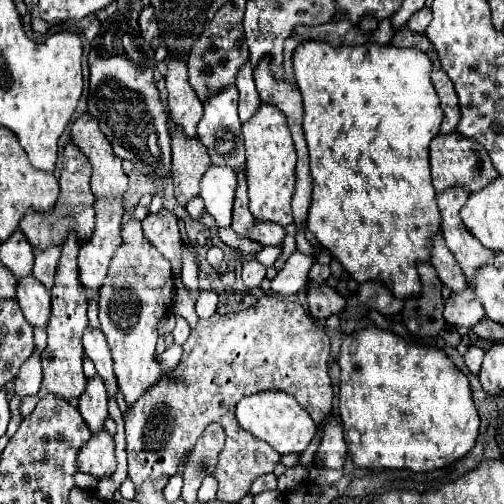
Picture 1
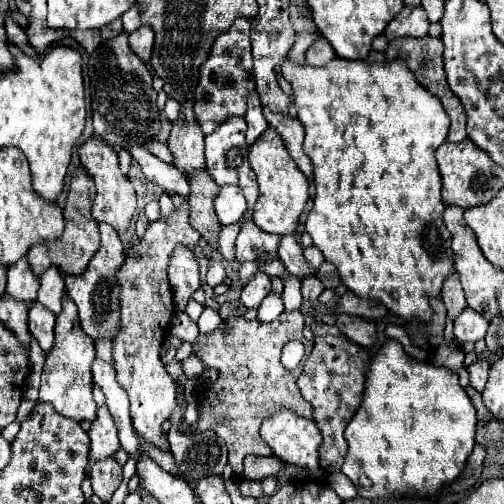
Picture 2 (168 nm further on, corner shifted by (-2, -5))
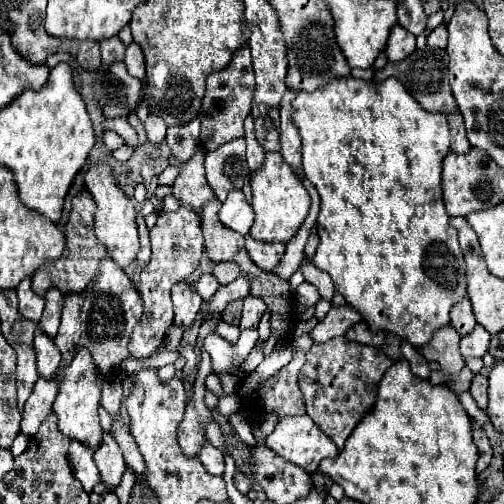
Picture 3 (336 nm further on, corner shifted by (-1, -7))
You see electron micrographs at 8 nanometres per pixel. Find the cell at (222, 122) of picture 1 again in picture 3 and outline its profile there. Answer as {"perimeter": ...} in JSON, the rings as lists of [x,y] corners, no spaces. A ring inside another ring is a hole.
{"perimeter":[[[244,138],[232,140],[218,148],[218,152],[206,154],[206,178],[218,200],[226,200],[228,192],[242,188],[248,176],[246,166],[246,142]]]}

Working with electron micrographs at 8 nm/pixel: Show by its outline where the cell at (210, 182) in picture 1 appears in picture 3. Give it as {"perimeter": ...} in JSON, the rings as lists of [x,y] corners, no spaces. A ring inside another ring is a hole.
{"perimeter":[[[232,190],[228,194],[228,200],[220,208],[220,222],[226,228],[236,230],[242,236],[248,234],[248,230],[252,228],[252,222],[254,222],[254,210],[246,202],[242,190]]]}

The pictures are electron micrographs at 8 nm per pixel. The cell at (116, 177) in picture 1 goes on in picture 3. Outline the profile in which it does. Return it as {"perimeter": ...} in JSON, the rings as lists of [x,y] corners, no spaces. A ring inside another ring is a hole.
{"perimeter":[[[98,162],[86,172],[86,188],[92,194],[96,202],[96,214],[94,214],[94,230],[98,240],[106,246],[110,258],[126,270],[136,260],[136,252],[140,248],[138,230],[136,230],[136,208],[132,200],[120,190],[120,186],[114,180],[114,174],[108,164]]]}

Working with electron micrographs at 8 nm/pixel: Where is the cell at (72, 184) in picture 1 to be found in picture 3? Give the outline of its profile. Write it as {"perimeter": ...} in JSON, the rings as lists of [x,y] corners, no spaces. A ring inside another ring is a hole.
{"perimeter":[[[80,192],[74,200],[72,200],[72,212],[70,212],[70,220],[66,224],[66,248],[60,260],[56,262],[48,262],[44,266],[40,266],[34,276],[32,276],[32,290],[38,296],[44,296],[50,288],[58,288],[62,290],[66,296],[68,294],[80,294],[88,288],[88,284],[92,280],[98,278],[100,272],[100,262],[106,258],[106,248],[104,244],[94,236],[94,228],[92,228],[92,216],[94,216],[96,204],[92,200],[92,196],[88,192]]]}

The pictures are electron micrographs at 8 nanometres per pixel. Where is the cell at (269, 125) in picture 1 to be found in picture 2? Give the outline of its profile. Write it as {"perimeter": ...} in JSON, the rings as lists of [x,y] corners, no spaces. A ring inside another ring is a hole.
{"perimeter":[[[267,128],[259,140],[249,146],[249,164],[259,182],[259,200],[253,210],[253,222],[269,234],[293,234],[299,222],[301,212],[309,200],[309,184],[303,172],[295,166],[293,158],[289,156],[283,138],[277,134],[275,128]]]}

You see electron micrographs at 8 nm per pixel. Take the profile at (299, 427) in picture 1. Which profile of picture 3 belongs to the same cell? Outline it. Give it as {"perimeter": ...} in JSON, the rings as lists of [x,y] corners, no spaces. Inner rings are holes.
{"perimeter":[[[286,416],[274,432],[266,438],[266,444],[288,462],[294,462],[308,474],[316,472],[324,458],[336,458],[338,448],[334,442],[310,420],[310,416]]]}

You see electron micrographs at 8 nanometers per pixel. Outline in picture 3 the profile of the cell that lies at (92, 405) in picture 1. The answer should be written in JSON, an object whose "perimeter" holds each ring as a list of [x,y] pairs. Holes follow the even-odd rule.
{"perimeter":[[[104,434],[102,446],[98,448],[98,452],[94,452],[94,460],[100,470],[100,482],[106,486],[106,490],[114,492],[122,480],[126,462],[122,458],[122,450],[110,434]]]}

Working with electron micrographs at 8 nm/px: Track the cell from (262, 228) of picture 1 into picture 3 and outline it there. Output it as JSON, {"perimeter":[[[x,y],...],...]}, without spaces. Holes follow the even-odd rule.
{"perimeter":[[[304,264],[302,268],[302,274],[304,274],[304,278],[310,282],[310,284],[314,284],[316,288],[318,288],[318,292],[320,292],[320,296],[324,298],[324,300],[332,300],[332,296],[334,296],[334,284],[332,284],[332,280],[330,280],[330,276],[326,274],[326,272],[322,272],[322,270],[318,270],[318,268],[314,268],[314,264]]]}

